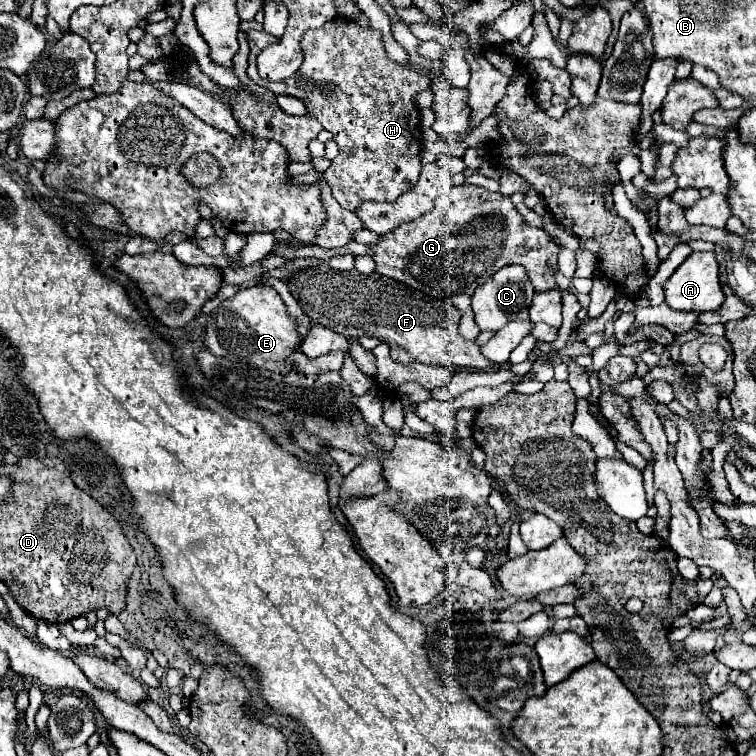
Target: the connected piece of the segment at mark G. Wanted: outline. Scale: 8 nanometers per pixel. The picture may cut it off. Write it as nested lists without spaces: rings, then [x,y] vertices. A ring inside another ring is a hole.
[[[466,183],[454,185],[452,191],[446,191],[436,199],[436,205],[432,211],[428,211],[426,215],[420,215],[414,221],[402,223],[400,227],[396,227],[386,235],[380,235],[378,243],[368,245],[368,249],[372,249],[372,259],[380,275],[406,283],[408,287],[418,289],[430,297],[452,299],[458,311],[462,313],[460,333],[464,339],[474,339],[480,333],[480,329],[474,323],[474,313],[470,307],[472,293],[504,265],[512,265],[512,263],[522,265],[536,293],[550,291],[556,287],[556,273],[548,265],[548,259],[558,253],[558,245],[550,239],[550,235],[544,229],[528,225],[522,219],[522,215],[514,209],[510,197],[502,193],[490,193],[484,187],[476,187],[476,185],[466,185]]]

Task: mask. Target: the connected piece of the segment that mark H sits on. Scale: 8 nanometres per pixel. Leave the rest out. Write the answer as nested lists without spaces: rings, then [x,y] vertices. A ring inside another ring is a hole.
[[[336,17],[328,21],[320,29],[312,29],[302,35],[302,49],[304,49],[304,69],[296,71],[292,77],[280,83],[270,83],[260,77],[256,67],[258,53],[278,41],[276,37],[268,35],[266,31],[248,31],[250,43],[250,57],[248,57],[248,75],[258,85],[284,95],[300,97],[306,105],[308,113],[320,121],[320,125],[334,135],[334,141],[340,145],[340,155],[332,161],[332,165],[324,171],[324,177],[332,189],[332,197],[348,211],[356,211],[364,201],[378,201],[378,203],[392,203],[402,193],[410,191],[418,183],[418,175],[422,169],[422,123],[420,123],[420,109],[414,103],[416,93],[430,87],[430,79],[408,65],[400,65],[390,61],[382,33],[372,27],[362,27],[356,21]]]

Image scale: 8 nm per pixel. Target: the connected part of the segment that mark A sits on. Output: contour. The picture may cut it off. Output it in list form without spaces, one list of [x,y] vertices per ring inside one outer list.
[[[694,251],[664,283],[666,303],[678,311],[714,311],[718,309],[726,295],[722,291],[720,275],[718,275],[718,261],[714,251]]]

